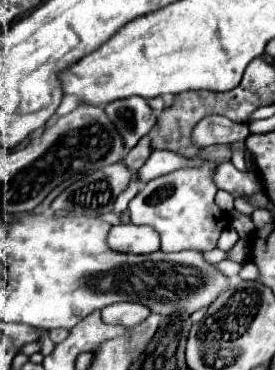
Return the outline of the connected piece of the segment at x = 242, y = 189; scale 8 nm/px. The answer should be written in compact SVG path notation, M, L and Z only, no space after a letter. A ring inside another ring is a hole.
M223 162L213 172L213 182L219 190L225 190L239 196L255 194L255 174L253 172L239 172L231 162Z

